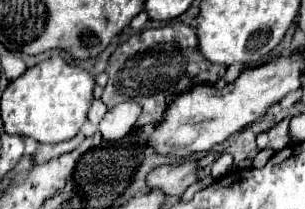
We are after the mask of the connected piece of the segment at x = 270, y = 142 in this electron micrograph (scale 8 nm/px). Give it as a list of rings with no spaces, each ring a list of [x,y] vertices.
[[[285,118],[283,122],[279,122],[275,128],[259,134],[259,136],[257,136],[257,148],[259,148],[259,150],[271,148],[271,150],[275,150],[275,152],[283,150],[283,148],[289,144],[289,140],[285,140],[285,130],[287,130],[287,128],[289,128],[289,118]]]

